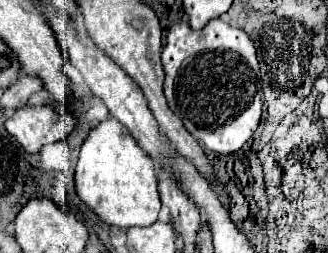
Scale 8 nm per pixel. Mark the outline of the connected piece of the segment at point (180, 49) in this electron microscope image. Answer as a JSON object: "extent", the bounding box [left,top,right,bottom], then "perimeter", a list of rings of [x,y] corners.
{"extent":[162,19,262,155],"perimeter":[[[222,19],[208,21],[200,31],[190,29],[188,21],[180,21],[168,31],[166,45],[162,49],[162,65],[166,71],[164,95],[168,99],[168,107],[176,117],[180,117],[186,131],[212,153],[230,155],[240,151],[256,131],[262,117],[262,79],[252,39],[242,29],[232,27]]]}

